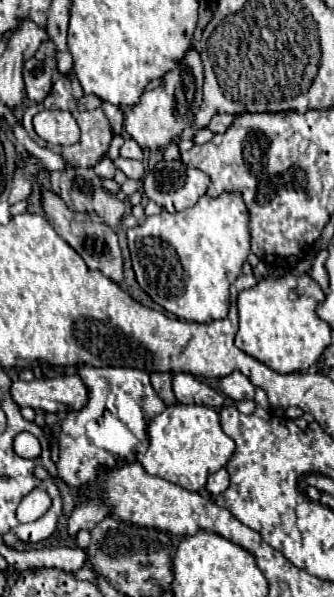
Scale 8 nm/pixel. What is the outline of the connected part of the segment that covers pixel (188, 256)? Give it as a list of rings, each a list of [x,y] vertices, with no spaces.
[[[223,192],[217,198],[203,196],[195,206],[175,214],[163,210],[161,214],[149,216],[145,218],[145,222],[131,228],[131,232],[127,232],[127,240],[137,282],[153,298],[153,302],[157,302],[161,308],[175,314],[177,318],[189,322],[209,324],[227,318],[229,286],[241,274],[241,268],[249,256],[251,242],[249,212],[239,192]]]

